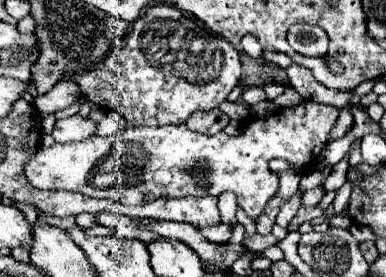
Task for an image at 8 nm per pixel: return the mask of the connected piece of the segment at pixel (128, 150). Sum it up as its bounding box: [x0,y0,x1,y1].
[27,101,339,221]

